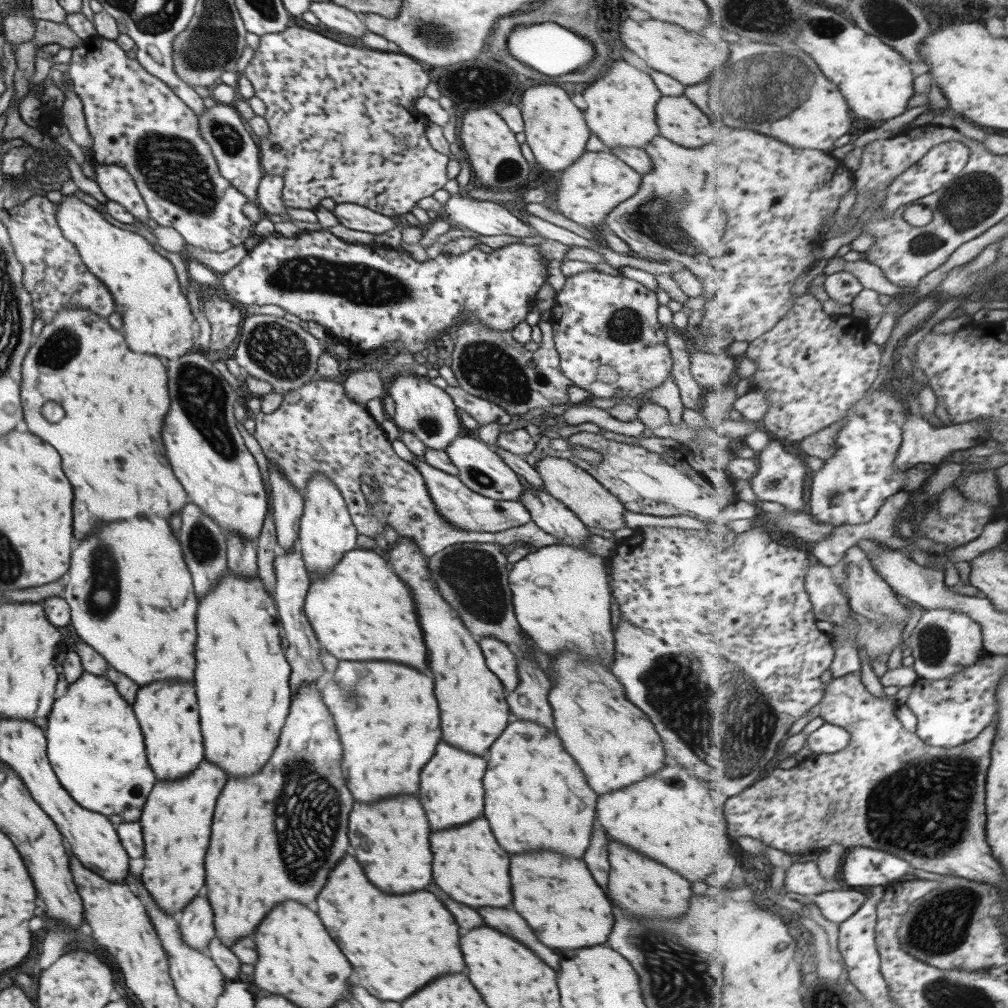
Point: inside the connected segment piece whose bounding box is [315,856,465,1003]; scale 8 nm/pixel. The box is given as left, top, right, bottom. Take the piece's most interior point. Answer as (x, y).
(413, 939)

